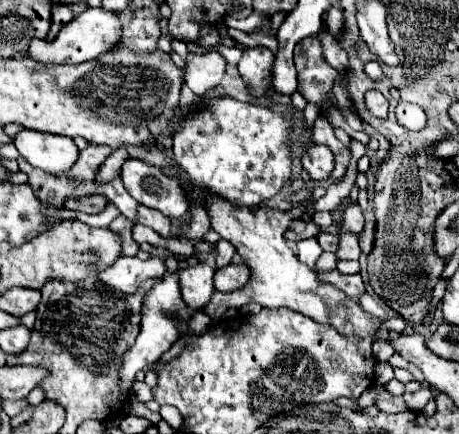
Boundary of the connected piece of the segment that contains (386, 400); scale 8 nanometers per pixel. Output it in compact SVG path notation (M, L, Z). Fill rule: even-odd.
M383 386L377 388L377 398L375 398L375 406L379 408L379 412L385 412L385 414L391 414L391 412L405 412L409 410L405 406L405 400L399 396L391 396Z

